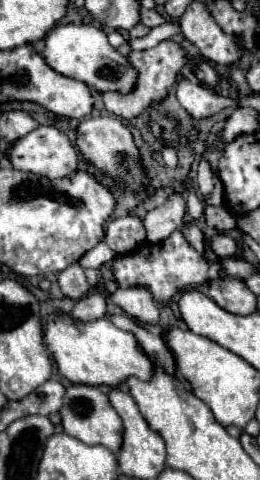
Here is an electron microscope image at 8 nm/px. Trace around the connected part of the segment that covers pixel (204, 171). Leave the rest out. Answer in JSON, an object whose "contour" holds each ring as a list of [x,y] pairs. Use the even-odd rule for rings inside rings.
{"contour":[[[204,155],[198,165],[197,180],[201,195],[207,198],[214,188],[214,182],[211,169]]]}

